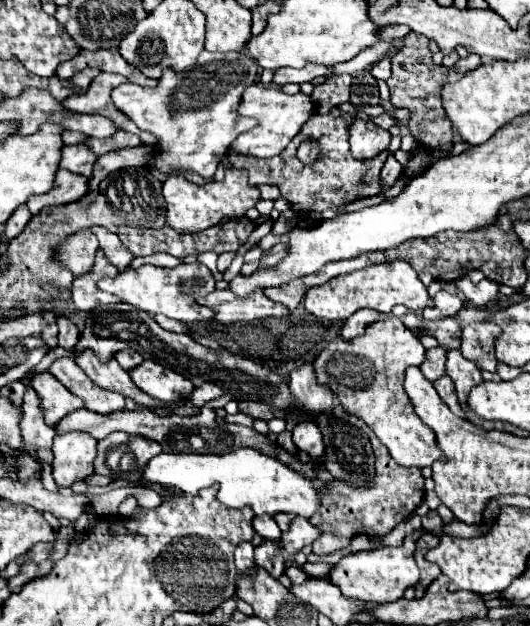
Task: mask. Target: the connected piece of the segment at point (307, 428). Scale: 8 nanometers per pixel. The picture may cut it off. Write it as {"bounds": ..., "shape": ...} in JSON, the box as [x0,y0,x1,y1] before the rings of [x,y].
{"bounds":[293,422,325,458],"shape":[[[305,422],[305,424],[297,424],[293,428],[293,444],[307,452],[311,458],[321,458],[325,452],[325,444],[323,444],[323,434],[319,430],[319,426],[315,422]]]}

